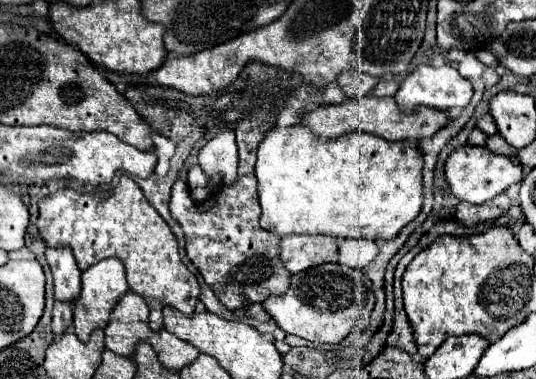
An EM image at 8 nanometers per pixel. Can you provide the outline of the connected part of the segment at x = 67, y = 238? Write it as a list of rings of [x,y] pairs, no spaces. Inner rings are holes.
[[[120,177],[110,199],[94,199],[78,191],[58,191],[40,201],[38,233],[48,247],[70,247],[80,271],[106,259],[118,257],[124,263],[130,291],[138,293],[150,307],[150,329],[164,327],[162,307],[170,305],[184,315],[192,315],[200,287],[196,277],[182,265],[178,243],[158,211],[144,199],[140,187],[130,177]]]

